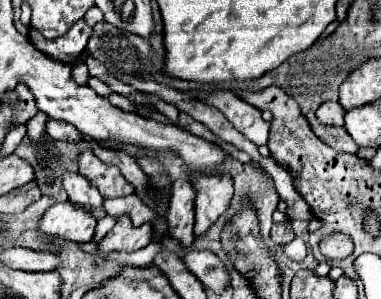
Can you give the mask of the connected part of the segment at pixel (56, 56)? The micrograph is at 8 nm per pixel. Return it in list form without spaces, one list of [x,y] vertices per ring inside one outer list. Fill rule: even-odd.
[[[80,19],[80,21],[76,21],[76,23],[72,25],[72,29],[70,29],[66,35],[56,37],[56,39],[52,39],[52,41],[46,39],[46,37],[42,37],[42,35],[40,35],[36,29],[32,29],[32,27],[30,27],[30,31],[28,31],[28,39],[30,39],[30,43],[32,43],[38,51],[42,51],[46,57],[50,57],[50,59],[54,59],[54,61],[60,61],[60,63],[66,63],[68,57],[70,57],[70,63],[74,63],[74,61],[78,59],[78,55],[84,51],[90,33],[92,33],[92,27],[90,27],[84,19]]]

